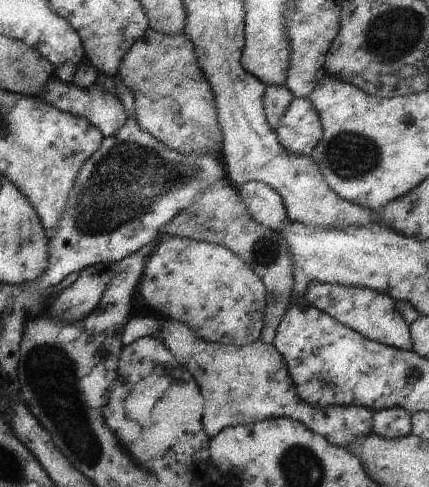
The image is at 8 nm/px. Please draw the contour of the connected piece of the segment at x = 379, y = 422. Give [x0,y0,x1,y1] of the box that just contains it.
[372,408,411,438]

